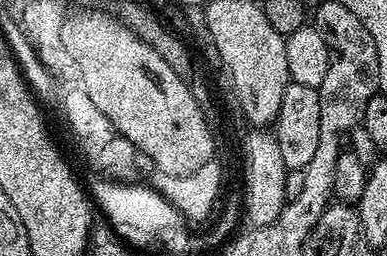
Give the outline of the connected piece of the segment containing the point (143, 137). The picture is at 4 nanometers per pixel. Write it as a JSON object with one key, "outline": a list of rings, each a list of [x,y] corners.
{"outline":[[[117,16],[82,17],[82,21],[70,21],[70,45],[73,53],[78,53],[82,61],[82,72],[86,72],[86,85],[92,86],[93,102],[111,122],[119,137],[126,137],[144,158],[155,161],[162,169],[175,175],[187,175],[194,165],[206,155],[208,139],[206,128],[200,123],[197,108],[190,101],[190,92],[185,93],[187,82],[148,43],[144,43],[118,20]]]}

